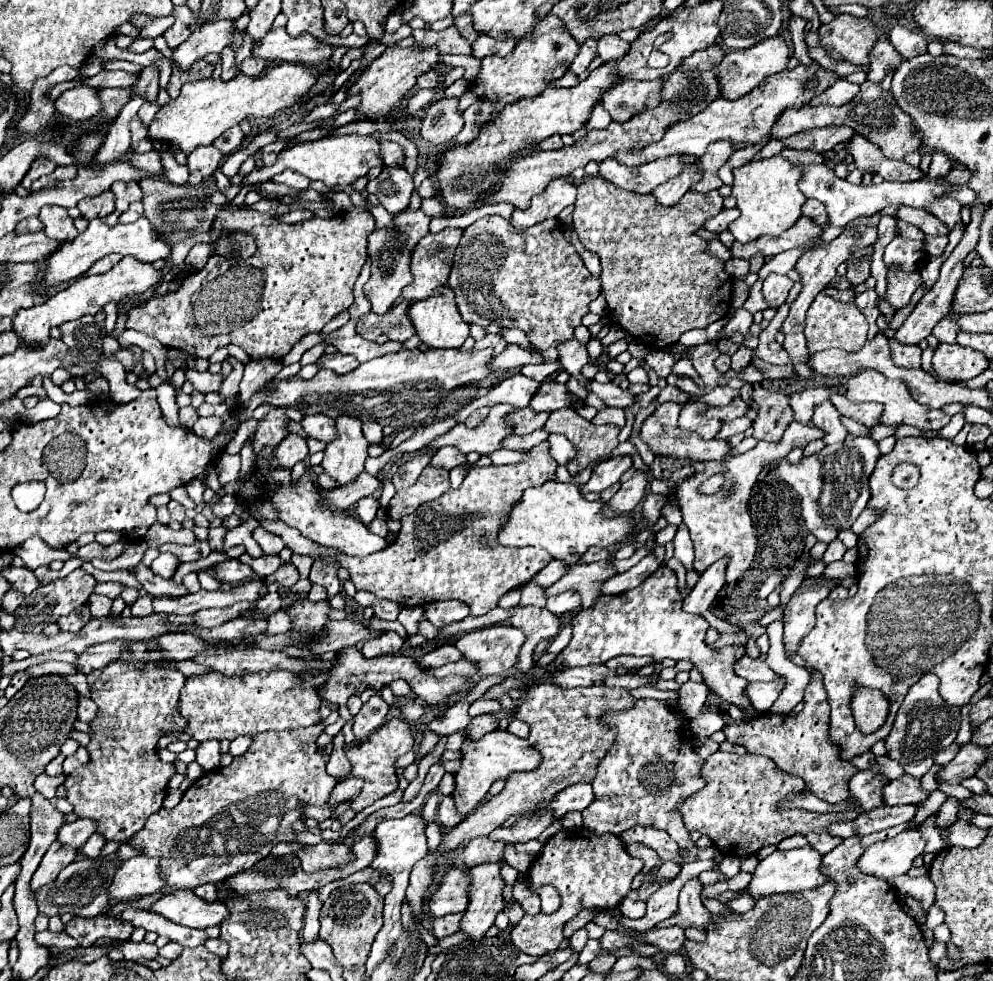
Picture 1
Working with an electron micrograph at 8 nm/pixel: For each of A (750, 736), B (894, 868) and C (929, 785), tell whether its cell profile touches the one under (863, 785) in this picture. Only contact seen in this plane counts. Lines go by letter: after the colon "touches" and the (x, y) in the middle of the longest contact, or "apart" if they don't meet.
A: touches (848, 783)
B: apart
C: apart

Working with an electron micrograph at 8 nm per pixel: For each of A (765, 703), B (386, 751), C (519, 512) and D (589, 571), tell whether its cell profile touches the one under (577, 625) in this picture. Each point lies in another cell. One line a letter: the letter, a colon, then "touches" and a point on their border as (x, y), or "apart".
A: touches (747, 700)
B: apart
C: apart
D: touches (591, 605)

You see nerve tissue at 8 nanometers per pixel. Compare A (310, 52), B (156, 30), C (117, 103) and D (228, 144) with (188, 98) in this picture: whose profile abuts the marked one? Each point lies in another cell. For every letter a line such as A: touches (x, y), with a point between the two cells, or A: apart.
A: touches (296, 63)
B: apart
C: apart
D: touches (224, 131)

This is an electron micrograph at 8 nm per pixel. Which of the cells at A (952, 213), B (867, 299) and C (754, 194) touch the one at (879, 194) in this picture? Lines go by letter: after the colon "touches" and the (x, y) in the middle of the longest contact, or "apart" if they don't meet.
A: touches (945, 197)
B: apart
C: touches (798, 181)

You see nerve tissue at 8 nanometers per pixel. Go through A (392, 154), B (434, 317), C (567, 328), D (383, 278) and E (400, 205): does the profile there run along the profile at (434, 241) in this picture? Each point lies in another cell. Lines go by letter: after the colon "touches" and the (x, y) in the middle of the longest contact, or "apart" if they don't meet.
A: apart
B: touches (432, 295)
C: touches (453, 256)
D: touches (409, 264)
E: apart

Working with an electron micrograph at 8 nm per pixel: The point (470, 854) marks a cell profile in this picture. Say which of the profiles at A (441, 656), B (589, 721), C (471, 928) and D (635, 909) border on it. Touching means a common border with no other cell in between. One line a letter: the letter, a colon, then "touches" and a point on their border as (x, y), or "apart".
A: apart
B: touches (474, 838)
C: touches (484, 863)
D: apart

